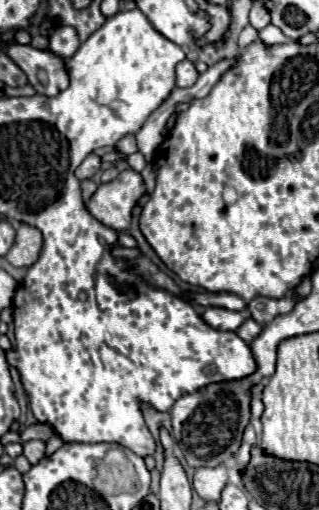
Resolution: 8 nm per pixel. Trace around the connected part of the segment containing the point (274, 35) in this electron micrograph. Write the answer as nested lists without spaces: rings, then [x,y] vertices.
[[[267,25],[267,27],[259,33],[259,37],[263,39],[265,45],[277,45],[277,43],[287,43],[287,41],[289,41],[289,39],[281,33],[281,29],[277,29],[275,25]]]

